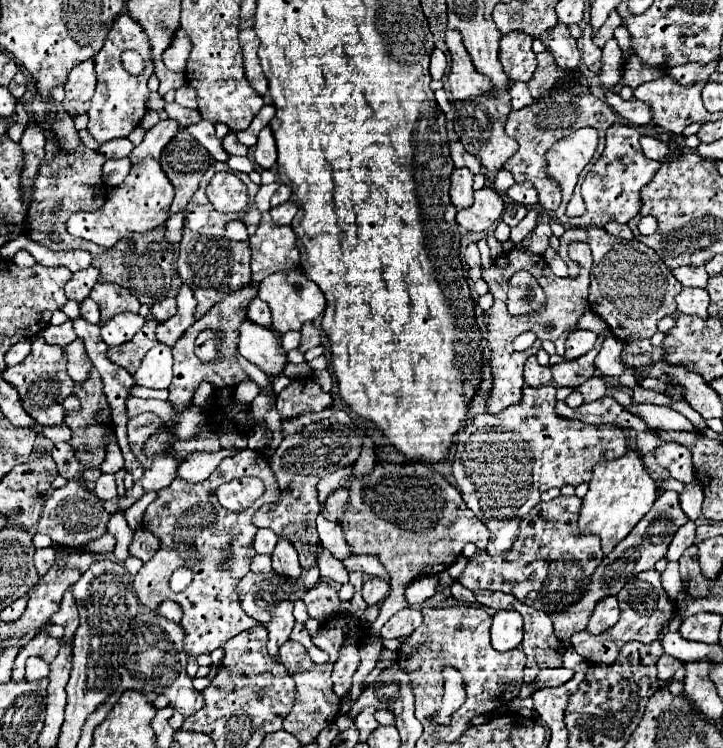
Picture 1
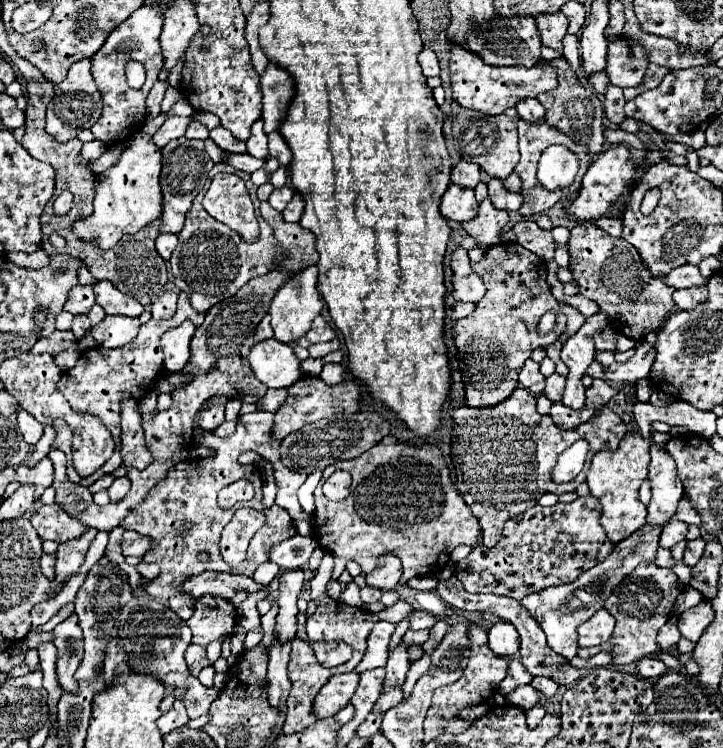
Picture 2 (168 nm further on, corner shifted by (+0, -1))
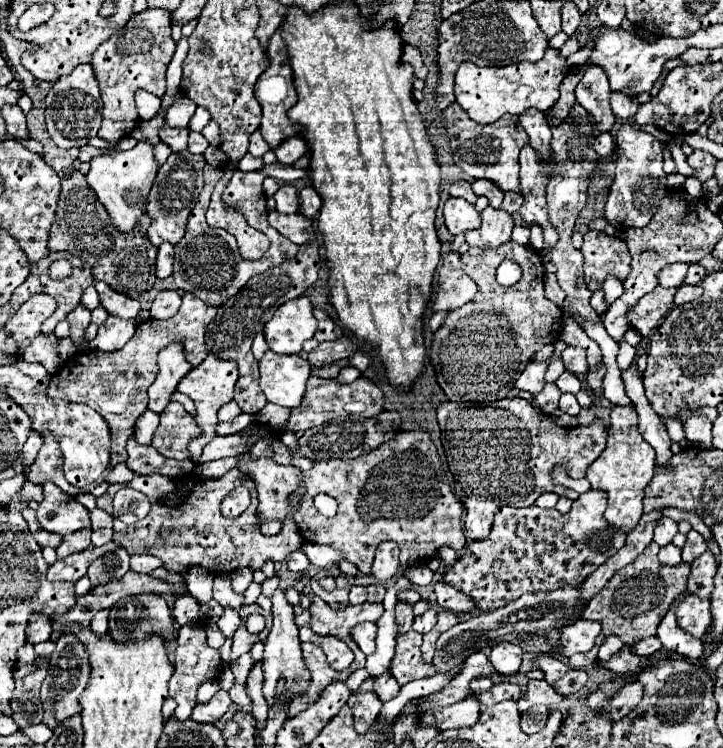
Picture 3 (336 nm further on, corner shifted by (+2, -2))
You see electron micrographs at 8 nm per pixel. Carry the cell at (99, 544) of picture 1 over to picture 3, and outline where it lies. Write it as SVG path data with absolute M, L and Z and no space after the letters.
M82 528L82 530L74 532L74 534L64 536L62 544L56 548L58 560L64 560L66 556L70 556L70 554L74 554L74 552L80 552L80 550L88 548L88 546L90 546L90 536L92 536L92 530L90 530L90 528Z

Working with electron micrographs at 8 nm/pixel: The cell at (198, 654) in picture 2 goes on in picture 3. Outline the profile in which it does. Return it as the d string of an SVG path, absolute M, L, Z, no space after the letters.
M192 622L192 624L186 624L178 630L178 636L176 636L176 658L174 658L174 674L170 678L169 682L169 695L176 700L176 710L174 710L174 716L176 720L184 722L190 718L192 714L192 708L196 704L196 690L198 686L208 680L208 678L216 678L220 676L222 672L222 664L220 664L220 652L210 648L208 642L206 642L206 628L204 624L200 622Z

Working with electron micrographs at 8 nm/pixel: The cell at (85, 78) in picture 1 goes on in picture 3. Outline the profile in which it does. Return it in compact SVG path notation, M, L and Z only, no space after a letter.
M80 64L68 76L60 76L46 96L46 128L50 138L60 148L82 148L98 134L102 120L102 100L98 82L90 64Z

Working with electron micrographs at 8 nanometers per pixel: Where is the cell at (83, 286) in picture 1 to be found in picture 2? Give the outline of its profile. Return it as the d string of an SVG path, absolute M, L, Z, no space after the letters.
M76 285L72 291L70 291L70 297L64 305L64 311L72 313L72 315L86 315L94 305L94 291L92 291L92 285Z

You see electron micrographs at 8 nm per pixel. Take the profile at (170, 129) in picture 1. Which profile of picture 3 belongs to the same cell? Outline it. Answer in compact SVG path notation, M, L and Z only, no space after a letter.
M180 92L174 98L174 104L166 110L166 124L170 128L188 128L188 122L194 110L196 110L196 104Z

